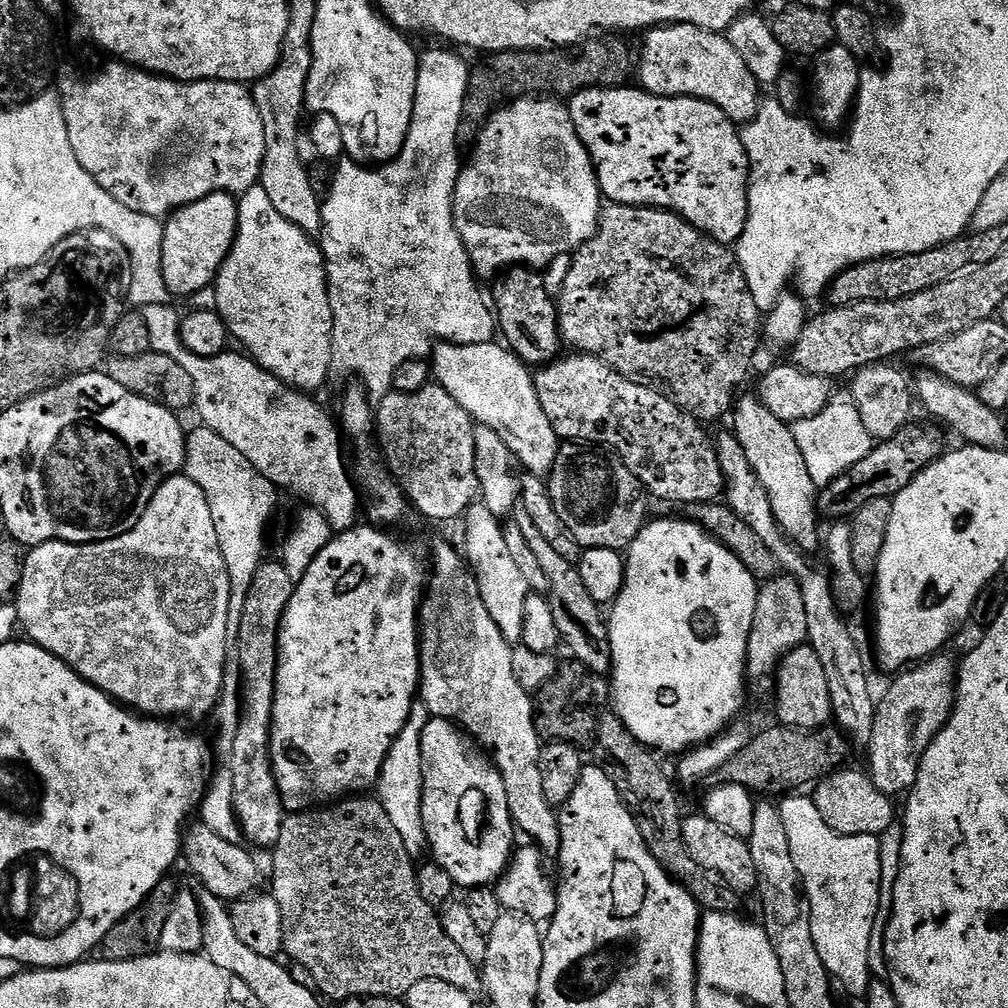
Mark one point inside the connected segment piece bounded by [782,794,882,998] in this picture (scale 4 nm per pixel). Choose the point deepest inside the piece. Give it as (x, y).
(840, 874)

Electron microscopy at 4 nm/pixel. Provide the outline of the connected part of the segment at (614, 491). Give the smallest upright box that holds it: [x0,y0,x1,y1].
[546,442,649,553]

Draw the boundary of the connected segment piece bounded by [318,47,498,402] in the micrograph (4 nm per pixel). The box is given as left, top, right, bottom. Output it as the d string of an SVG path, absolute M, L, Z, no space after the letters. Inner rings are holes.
M447 47L444 48L432 48L429 52L421 51L418 56L418 63L416 69L418 70L418 78L416 79L416 97L414 98L414 110L412 111L412 121L410 122L410 130L408 131L408 137L406 142L402 146L399 156L395 160L390 160L386 164L381 164L379 166L373 167L369 170L365 165L356 163L355 160L351 158L344 158L335 165L336 177L332 180L332 193L327 197L326 195L322 200L322 226L318 233L318 243L320 245L321 252L324 253L324 268L328 272L328 297L330 298L330 310L332 311L332 366L331 371L336 372L340 376L352 376L348 378L358 378L359 383L363 384L365 388L368 389L369 397L373 401L379 402L388 395L389 392L393 391L392 383L394 382L394 372L397 370L398 366L401 366L404 362L410 362L411 359L425 359L431 357L433 348L436 347L438 342L447 342L450 344L487 344L497 335L498 325L496 323L496 318L493 309L484 301L484 296L480 293L480 288L476 283L478 283L478 277L472 270L472 263L468 257L468 251L466 246L462 242L462 238L458 234L456 229L456 223L452 217L452 199L454 198L454 190L456 189L456 183L460 177L460 170L462 167L462 156L460 160L461 149L458 147L460 144L460 126L464 122L464 103L466 102L466 90L468 89L468 78L470 75L470 64L467 64L462 57L459 56L461 53L456 50L449 50Z

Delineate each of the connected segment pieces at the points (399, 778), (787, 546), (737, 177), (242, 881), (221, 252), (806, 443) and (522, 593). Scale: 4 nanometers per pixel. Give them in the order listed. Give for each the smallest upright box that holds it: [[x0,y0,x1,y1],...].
[[378,702,429,858],[714,431,877,748],[567,86,748,245],[182,823,262,902],[162,192,238,297],[791,398,874,489],[463,502,530,642]]

